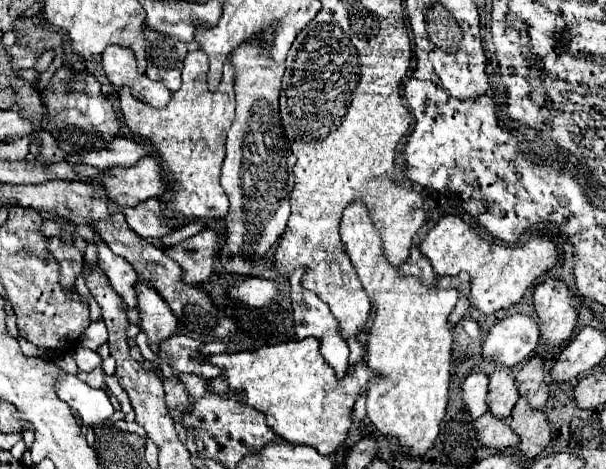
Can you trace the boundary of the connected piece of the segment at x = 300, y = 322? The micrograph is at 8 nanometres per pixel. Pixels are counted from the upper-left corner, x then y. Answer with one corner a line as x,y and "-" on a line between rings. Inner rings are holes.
302,269
302,275
290,275
290,301
292,301
292,315
294,315
294,331
298,339
306,339
306,337
316,337
320,339
320,353
322,357
334,367
336,375
344,375
348,369
348,345
340,335
340,325
336,321
336,317
330,313
328,305
320,301
320,297
316,293
310,293
302,287
302,277
304,273
308,273
308,269

